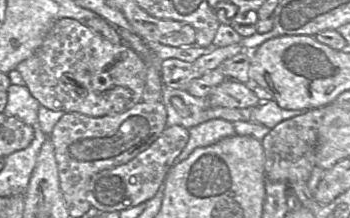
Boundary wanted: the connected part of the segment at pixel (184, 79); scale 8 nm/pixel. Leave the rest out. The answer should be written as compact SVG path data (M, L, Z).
M239 44L213 48L213 50L200 56L192 62L176 58L162 60L160 63L160 76L164 87L187 90L189 84L205 73L218 68L225 60L244 51Z

